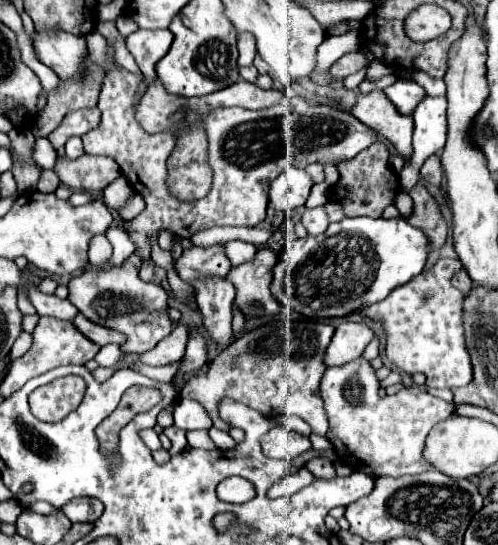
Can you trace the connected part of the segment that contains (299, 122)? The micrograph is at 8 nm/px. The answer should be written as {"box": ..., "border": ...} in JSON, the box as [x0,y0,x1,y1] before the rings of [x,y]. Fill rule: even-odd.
{"box":[82,71,376,259],"border":[[[118,71],[118,73],[108,73],[98,97],[98,107],[102,111],[102,121],[96,129],[88,131],[86,135],[82,135],[84,141],[84,151],[88,155],[106,155],[112,157],[120,169],[122,175],[130,181],[132,189],[136,193],[140,193],[146,201],[146,209],[134,219],[126,223],[126,233],[130,235],[130,239],[136,245],[136,253],[142,259],[148,259],[150,253],[150,243],[148,239],[152,235],[156,235],[162,227],[172,229],[178,237],[190,239],[192,235],[196,235],[202,229],[210,229],[214,225],[244,225],[244,227],[256,227],[258,223],[262,223],[266,219],[266,207],[268,207],[268,191],[270,191],[270,181],[274,181],[282,171],[286,171],[290,165],[298,165],[298,167],[306,167],[310,163],[322,161],[322,163],[340,163],[346,159],[356,157],[362,149],[374,145],[376,133],[370,131],[370,127],[366,127],[362,121],[354,119],[352,113],[334,109],[330,105],[308,105],[304,99],[294,99],[294,109],[290,107],[290,103],[286,105],[286,113],[284,107],[276,105],[270,109],[258,109],[258,111],[248,111],[242,107],[230,107],[230,109],[218,109],[218,111],[210,111],[208,115],[198,115],[192,109],[180,109],[178,113],[174,113],[174,123],[172,129],[164,131],[164,133],[156,133],[156,135],[148,135],[142,131],[142,127],[136,123],[134,119],[134,95],[140,89],[142,83],[142,75],[134,75],[130,71]],[[196,123],[202,123],[208,135],[208,165],[214,171],[214,181],[212,181],[212,189],[204,199],[198,201],[178,201],[166,185],[166,177],[168,177],[168,157],[172,155],[174,147],[176,147],[176,135],[182,129],[188,129]]]}

